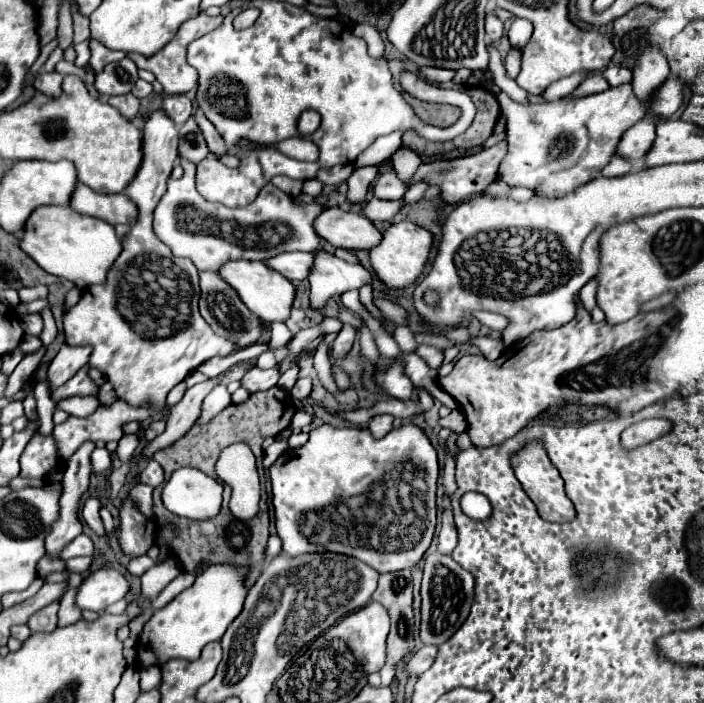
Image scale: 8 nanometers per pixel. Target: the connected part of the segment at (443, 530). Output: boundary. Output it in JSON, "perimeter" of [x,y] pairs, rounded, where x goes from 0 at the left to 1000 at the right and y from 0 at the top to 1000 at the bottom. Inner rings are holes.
{"perimeter":[[[642,727],[628,730],[628,747],[622,758],[622,784],[631,789],[639,789],[651,775],[651,758],[642,741]]]}

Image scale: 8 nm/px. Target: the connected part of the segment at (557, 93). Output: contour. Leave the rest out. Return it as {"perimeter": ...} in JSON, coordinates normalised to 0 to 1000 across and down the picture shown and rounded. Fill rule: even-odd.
{"perimeter":[[[832,101],[813,104],[810,110],[801,110],[801,112],[795,112],[795,115],[787,115],[787,118],[784,118],[776,129],[770,129],[767,135],[773,135],[773,144],[795,141],[795,138],[801,138],[801,135],[813,132],[813,129],[824,121],[824,115],[827,115],[830,110],[835,110],[835,104],[832,104]]]}

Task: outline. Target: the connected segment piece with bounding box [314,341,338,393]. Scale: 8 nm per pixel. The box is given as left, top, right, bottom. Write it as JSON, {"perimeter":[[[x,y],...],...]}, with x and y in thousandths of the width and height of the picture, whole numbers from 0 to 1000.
{"perimeter":[[[455,485],[455,491],[449,494],[449,502],[446,502],[446,525],[457,542],[457,548],[469,556],[469,559],[480,559],[480,550],[472,539],[472,511],[466,508],[469,505],[469,494],[466,488]]]}

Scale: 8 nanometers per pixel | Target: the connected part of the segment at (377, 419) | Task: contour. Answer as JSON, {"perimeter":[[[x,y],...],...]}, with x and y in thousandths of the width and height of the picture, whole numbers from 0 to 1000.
{"perimeter":[[[536,590],[524,602],[524,612],[534,624],[540,624],[557,610],[557,593],[554,590]]]}

